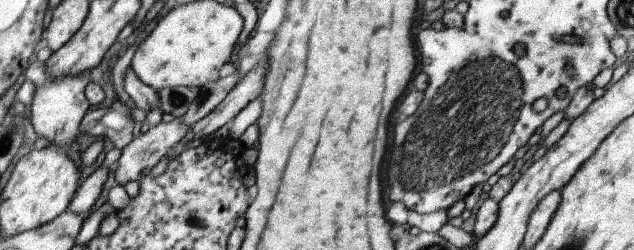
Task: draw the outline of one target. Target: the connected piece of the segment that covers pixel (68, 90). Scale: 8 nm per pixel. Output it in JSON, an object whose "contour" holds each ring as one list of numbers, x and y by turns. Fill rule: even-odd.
{"contour":[[31,60,26,65,24,76,34,84,32,95,31,112,29,121,37,137,43,138,45,146,61,145,76,140,81,134,84,114,92,106,87,102,84,95,85,85,91,81,90,72,81,73,76,77,61,77,51,80,46,75,44,64,40,61]]}

